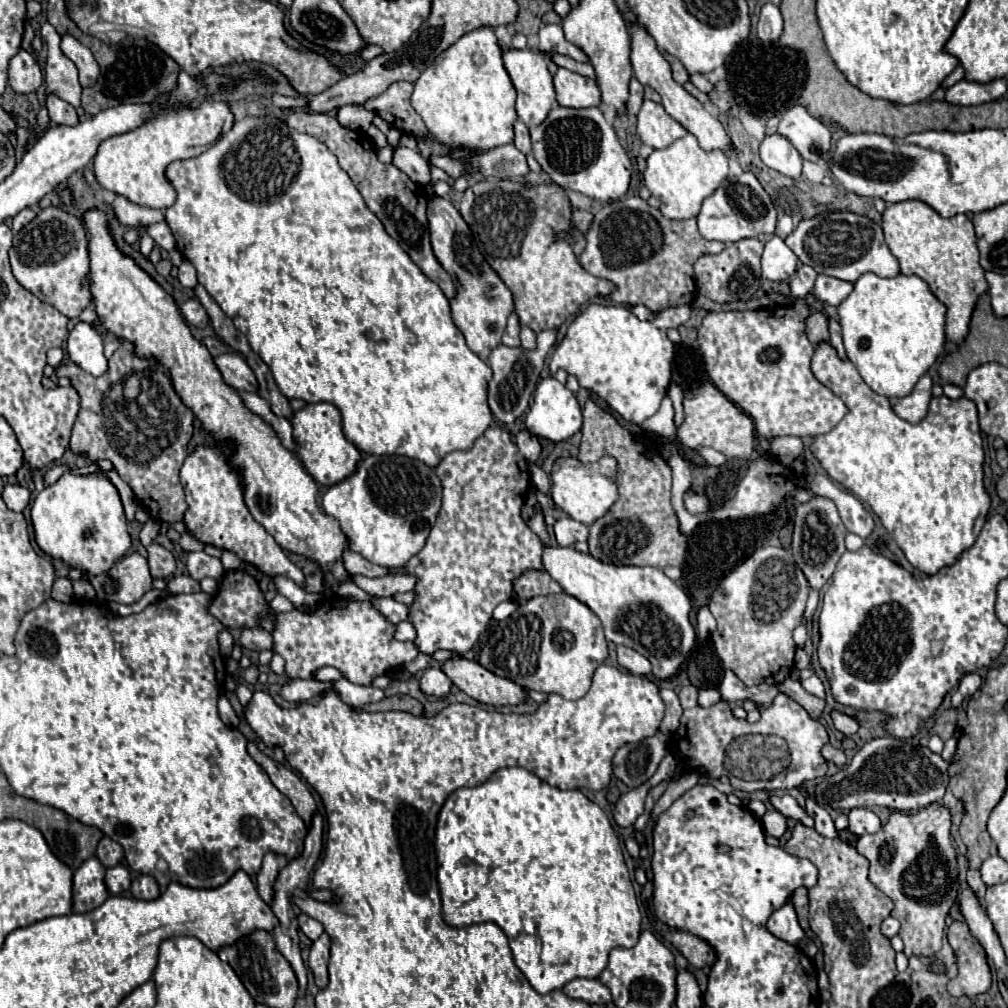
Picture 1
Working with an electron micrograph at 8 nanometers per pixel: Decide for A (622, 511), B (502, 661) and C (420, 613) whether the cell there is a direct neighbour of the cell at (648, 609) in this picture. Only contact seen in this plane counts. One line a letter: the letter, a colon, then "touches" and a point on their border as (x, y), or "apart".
A: touches (622, 564)
B: touches (590, 609)
C: touches (541, 557)

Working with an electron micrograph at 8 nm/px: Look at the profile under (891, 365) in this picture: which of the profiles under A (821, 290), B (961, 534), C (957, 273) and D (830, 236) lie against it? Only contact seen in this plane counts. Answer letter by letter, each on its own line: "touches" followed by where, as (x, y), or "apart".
A: touches (846, 296)
B: touches (865, 381)
C: touches (934, 295)
D: touches (877, 275)

